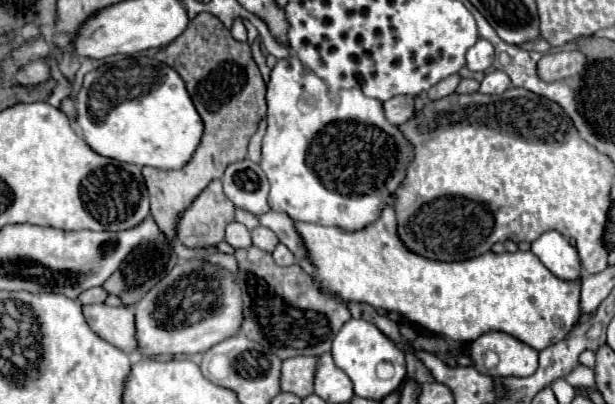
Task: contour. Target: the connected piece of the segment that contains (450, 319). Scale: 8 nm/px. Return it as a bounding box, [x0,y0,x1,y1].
[293,205,581,351]

